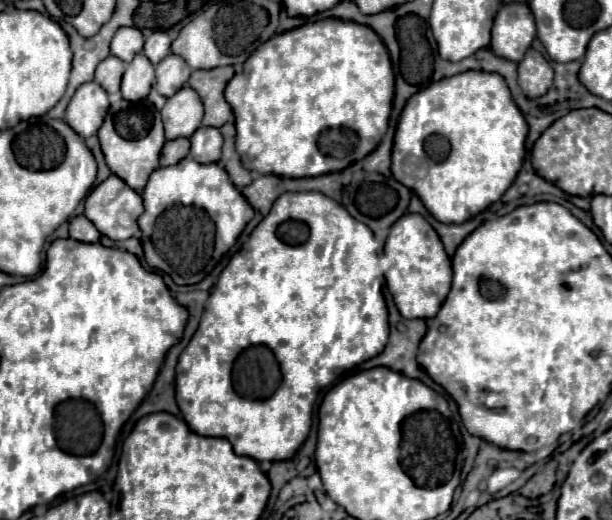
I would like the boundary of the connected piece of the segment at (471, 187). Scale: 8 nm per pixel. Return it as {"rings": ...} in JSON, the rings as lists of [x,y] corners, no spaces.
{"rings":[[[467,70],[451,78],[433,81],[407,100],[395,130],[393,176],[411,188],[437,220],[445,224],[461,224],[497,202],[513,184],[526,154],[526,138],[527,122],[515,106],[503,76]]]}

